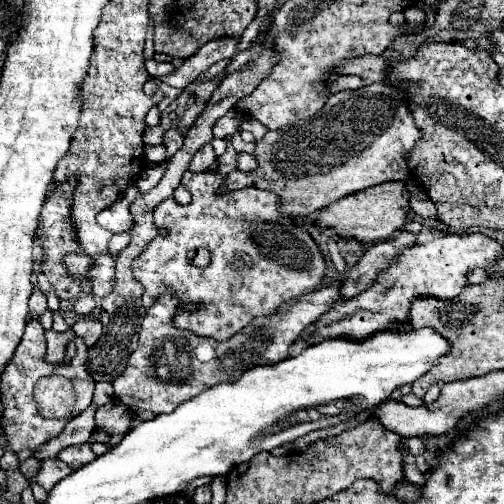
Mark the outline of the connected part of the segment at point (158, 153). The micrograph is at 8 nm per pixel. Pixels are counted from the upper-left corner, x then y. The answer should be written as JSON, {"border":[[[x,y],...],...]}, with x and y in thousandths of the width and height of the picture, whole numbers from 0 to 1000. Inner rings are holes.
{"border":[[[325,286],[312,290],[288,288],[286,312],[296,321],[317,323],[329,319],[329,292]]]}

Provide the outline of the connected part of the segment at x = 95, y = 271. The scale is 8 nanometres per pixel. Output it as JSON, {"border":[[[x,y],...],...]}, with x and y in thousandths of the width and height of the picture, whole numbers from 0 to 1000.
{"border":[[[190,508],[183,532],[175,536],[175,556],[183,583],[190,591],[206,591],[226,571],[226,512],[222,508]]]}

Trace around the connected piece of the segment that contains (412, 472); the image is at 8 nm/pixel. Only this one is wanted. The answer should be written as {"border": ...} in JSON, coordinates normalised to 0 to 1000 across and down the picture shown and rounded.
{"border":[[[806,913],[806,921],[802,921],[798,929],[802,929],[802,948],[806,948],[810,956],[817,956],[817,960],[825,960],[825,964],[841,964],[845,948],[841,948],[841,940],[833,940],[833,933],[825,929],[825,921],[821,921],[817,913]]]}

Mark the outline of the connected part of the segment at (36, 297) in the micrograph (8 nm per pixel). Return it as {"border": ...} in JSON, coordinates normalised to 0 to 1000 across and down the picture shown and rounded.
{"border":[[[67,563],[63,571],[63,587],[60,587],[60,619],[67,623],[83,623],[91,615],[91,587],[79,579],[79,571]]]}

